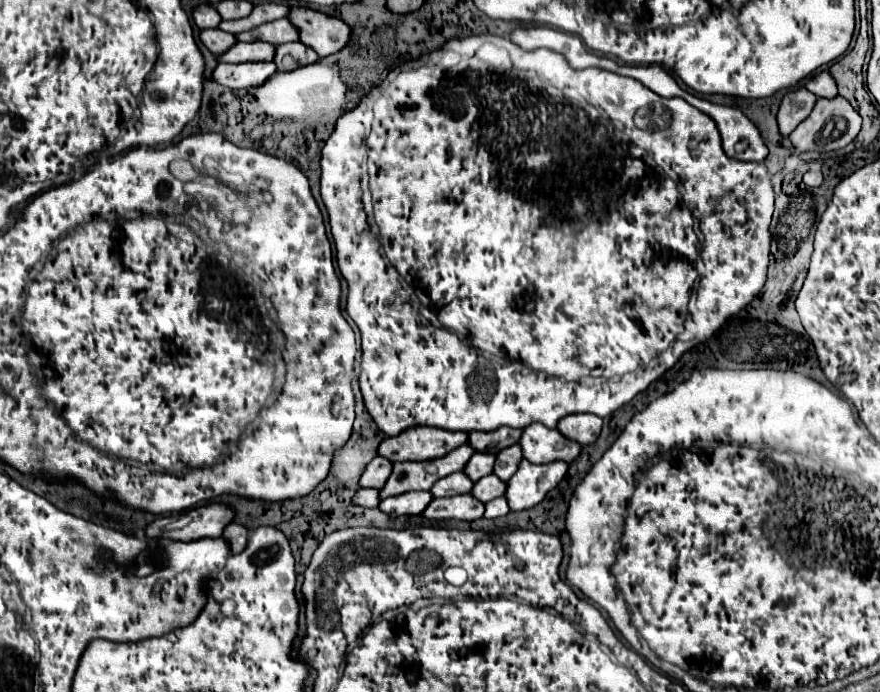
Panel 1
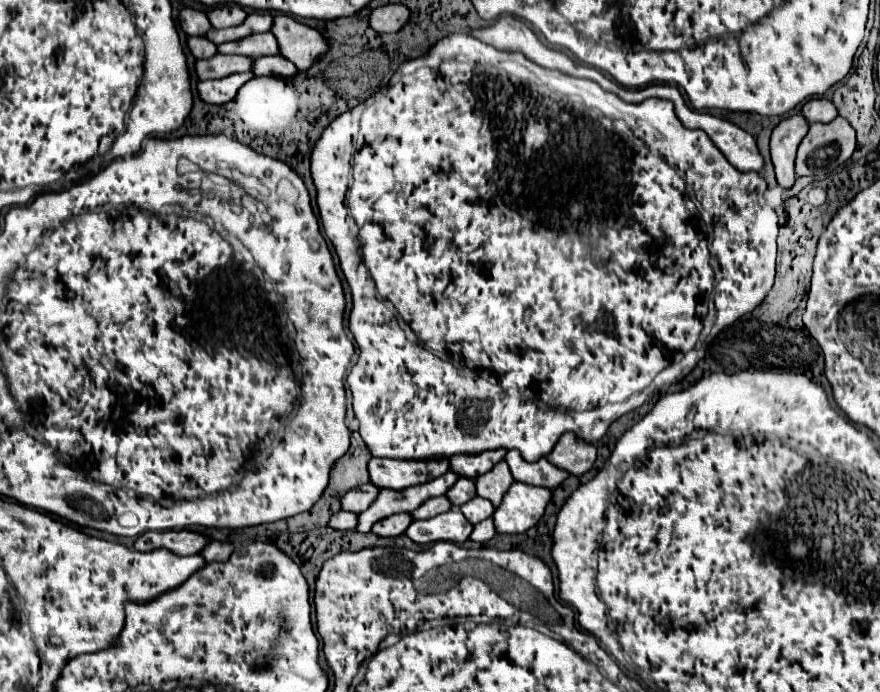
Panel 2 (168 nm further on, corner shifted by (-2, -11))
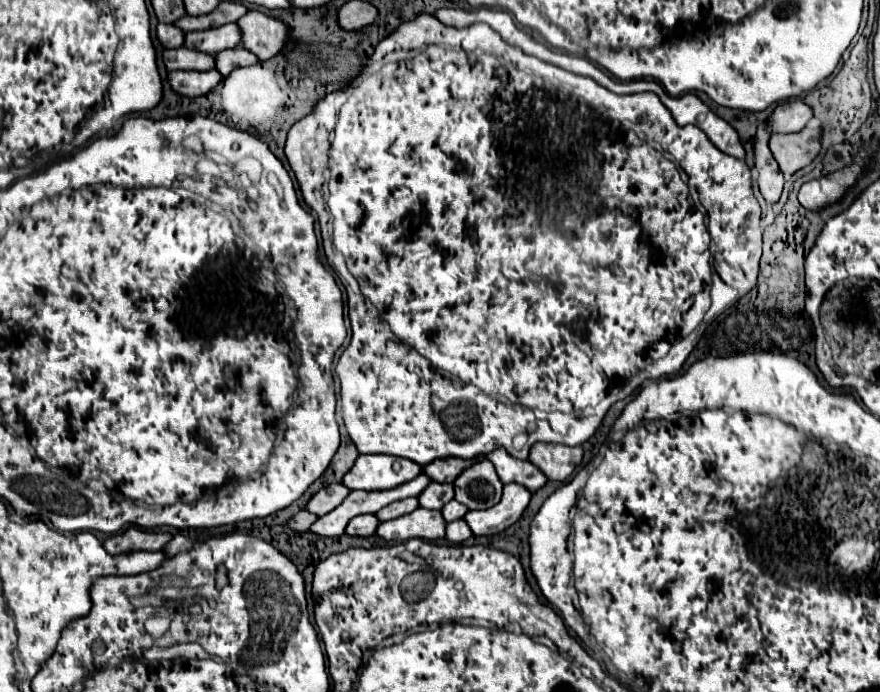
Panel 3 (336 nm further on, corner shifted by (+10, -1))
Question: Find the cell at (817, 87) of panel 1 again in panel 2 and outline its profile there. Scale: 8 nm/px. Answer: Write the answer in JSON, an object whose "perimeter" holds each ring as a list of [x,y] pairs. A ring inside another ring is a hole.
{"perimeter":[[[817,98],[817,100],[809,100],[803,108],[801,114],[805,116],[805,120],[809,124],[813,122],[821,122],[821,124],[829,124],[831,120],[837,118],[837,108],[827,100],[827,98]]]}

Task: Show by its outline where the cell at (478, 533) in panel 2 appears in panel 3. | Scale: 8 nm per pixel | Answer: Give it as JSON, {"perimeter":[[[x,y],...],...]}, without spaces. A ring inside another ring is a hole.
{"perimeter":[[[455,520],[455,522],[449,522],[447,524],[447,540],[449,542],[453,542],[453,544],[461,544],[461,542],[465,542],[467,538],[471,538],[473,536],[473,532],[471,532],[471,528],[467,526],[467,522],[463,522],[463,520]]]}

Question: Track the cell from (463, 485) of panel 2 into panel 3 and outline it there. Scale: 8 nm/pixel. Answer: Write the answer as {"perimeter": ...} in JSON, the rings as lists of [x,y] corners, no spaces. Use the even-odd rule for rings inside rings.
{"perimeter":[[[431,482],[421,494],[419,494],[419,502],[421,508],[429,508],[429,510],[441,510],[449,500],[453,500],[455,496],[455,488],[453,484],[447,482]]]}

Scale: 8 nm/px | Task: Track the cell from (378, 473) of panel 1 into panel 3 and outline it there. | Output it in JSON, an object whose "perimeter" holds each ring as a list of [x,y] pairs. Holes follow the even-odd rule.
{"perimeter":[[[329,484],[327,488],[319,490],[307,504],[307,510],[317,514],[317,516],[325,516],[327,512],[335,510],[347,496],[349,496],[349,488],[343,484]]]}

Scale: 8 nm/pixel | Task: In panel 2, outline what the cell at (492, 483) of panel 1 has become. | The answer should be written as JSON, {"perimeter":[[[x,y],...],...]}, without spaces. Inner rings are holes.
{"perimeter":[[[475,496],[473,500],[469,500],[467,504],[461,506],[461,512],[463,516],[471,522],[471,524],[479,524],[481,520],[485,518],[491,518],[493,516],[493,504],[489,504],[489,500],[483,500],[479,496]]]}

